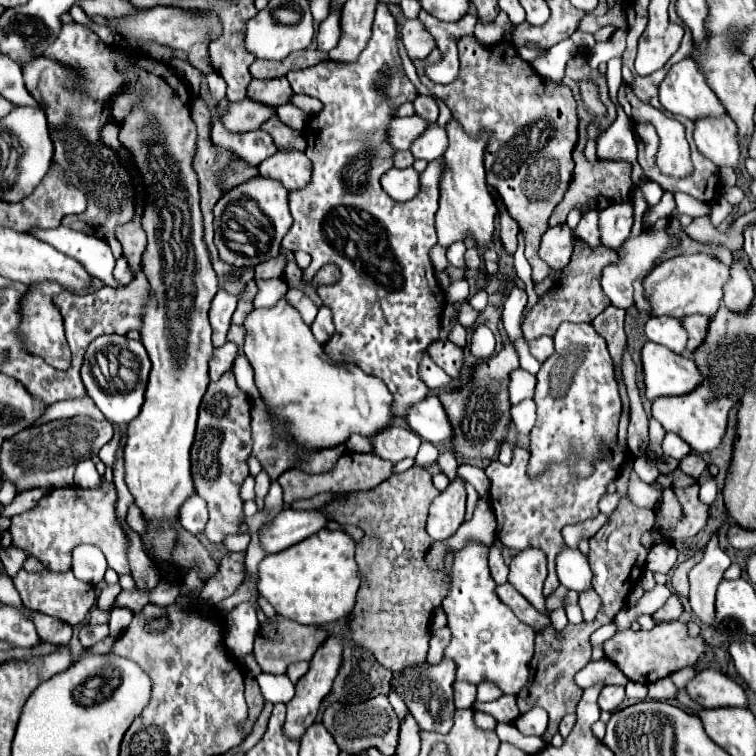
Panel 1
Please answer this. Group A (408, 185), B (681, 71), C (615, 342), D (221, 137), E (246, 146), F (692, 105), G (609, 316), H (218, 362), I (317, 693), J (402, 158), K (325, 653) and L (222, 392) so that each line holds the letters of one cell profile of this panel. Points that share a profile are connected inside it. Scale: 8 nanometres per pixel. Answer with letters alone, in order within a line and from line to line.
A
B F
C G
D E
H
I K
J
L

